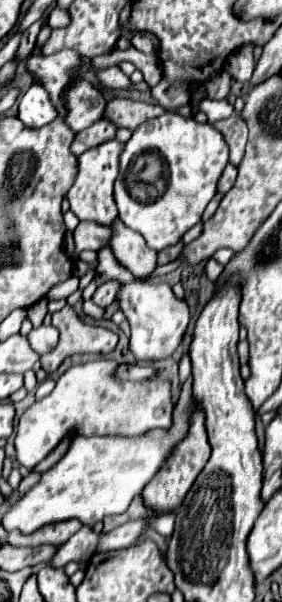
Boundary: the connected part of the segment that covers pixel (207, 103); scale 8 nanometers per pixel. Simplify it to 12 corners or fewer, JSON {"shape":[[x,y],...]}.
{"shape":[[206,97],[199,108],[210,124],[234,114],[228,100],[214,102]]}

